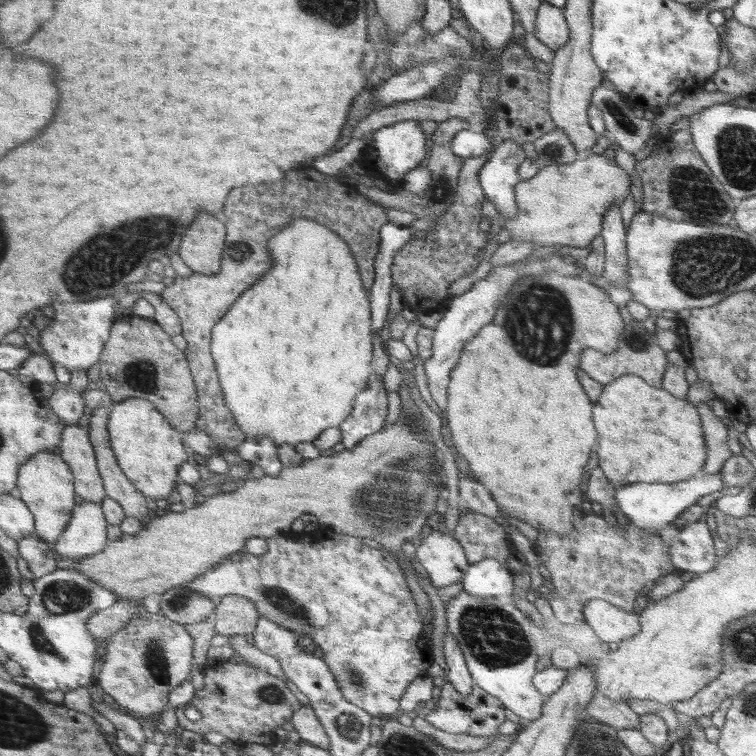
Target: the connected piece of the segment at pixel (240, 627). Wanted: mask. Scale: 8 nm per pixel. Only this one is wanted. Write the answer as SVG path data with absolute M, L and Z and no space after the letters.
M240 595L222 597L212 614L212 624L217 634L250 635L254 632L260 616L256 605Z

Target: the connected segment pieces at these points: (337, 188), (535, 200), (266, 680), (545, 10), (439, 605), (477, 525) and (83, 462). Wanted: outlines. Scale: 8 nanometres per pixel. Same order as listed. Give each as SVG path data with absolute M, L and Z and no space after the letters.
M302 172L286 174L280 182L264 182L256 186L240 186L232 190L232 198L228 198L228 208L221 219L226 224L226 249L223 251L223 267L218 274L200 274L192 272L190 276L176 276L174 284L164 290L162 296L176 312L185 331L188 342L186 348L187 362L199 389L200 418L195 426L208 433L218 444L224 444L227 450L236 450L247 435L235 422L224 399L219 372L211 352L211 330L217 322L226 316L231 306L244 293L259 281L275 266L271 257L268 242L276 233L291 225L297 219L310 219L330 228L336 235L348 242L354 252L355 262L363 280L364 288L370 293L375 284L375 262L382 248L380 234L385 225L390 223L386 208L372 202L366 195L352 184L348 185L339 176L318 175L308 178Z
M589 153L580 160L566 164L550 164L540 170L528 180L521 180L515 188L518 197L518 215L512 219L504 219L504 229L510 233L511 239L516 241L536 243L536 246L574 246L584 249L600 236L603 223L609 210L620 207L631 193L632 178L614 160L604 154Z
M234 654L222 666L208 668L204 666L204 688L195 691L195 696L186 707L200 711L202 718L190 721L183 708L176 709L178 729L184 729L206 736L208 732L218 732L229 739L231 745L261 744L271 747L278 743L272 732L288 722L302 707L302 702L286 688L282 679L266 671L252 667L240 654Z
M543 2L536 12L534 35L554 52L562 48L570 38L570 27L563 9Z
M421 580L420 585L424 589L424 592L429 594L430 604L434 612L434 617L432 620L433 630L431 634L432 642L432 653L436 654L436 662L444 671L443 679L445 682L448 681L448 667L446 666L445 656L444 656L444 636L447 630L446 612L444 607L444 602L440 600L440 596L436 592L436 587L431 584L430 581Z
M470 511L460 515L454 536L462 545L470 563L494 558L506 565L510 554L515 550L509 533L502 525L480 512Z
M68 425L64 430L61 454L75 472L77 494L84 500L103 504L109 497L105 480L99 470L99 456L91 432L80 425Z

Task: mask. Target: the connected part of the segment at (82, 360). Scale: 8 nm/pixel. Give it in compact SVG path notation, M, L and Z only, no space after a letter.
M114 296L96 298L90 302L54 302L52 304L56 316L52 324L42 330L40 346L54 360L74 370L90 370L101 362L104 348L111 338L111 330L115 326L118 301Z

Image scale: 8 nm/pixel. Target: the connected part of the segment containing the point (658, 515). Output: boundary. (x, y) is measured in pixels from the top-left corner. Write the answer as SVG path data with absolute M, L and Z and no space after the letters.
M703 469L687 481L666 484L635 483L634 485L620 486L616 490L618 510L622 510L628 522L650 533L660 532L670 522L675 522L678 515L689 506L696 504L699 498L722 489L721 472L709 474Z

